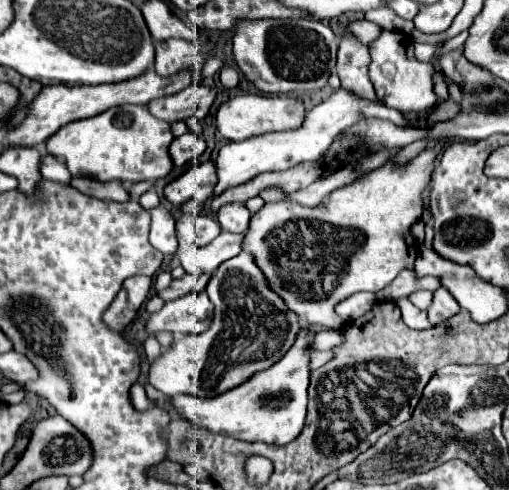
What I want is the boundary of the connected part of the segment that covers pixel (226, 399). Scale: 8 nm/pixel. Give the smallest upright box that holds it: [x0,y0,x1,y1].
[176,327,312,443]

